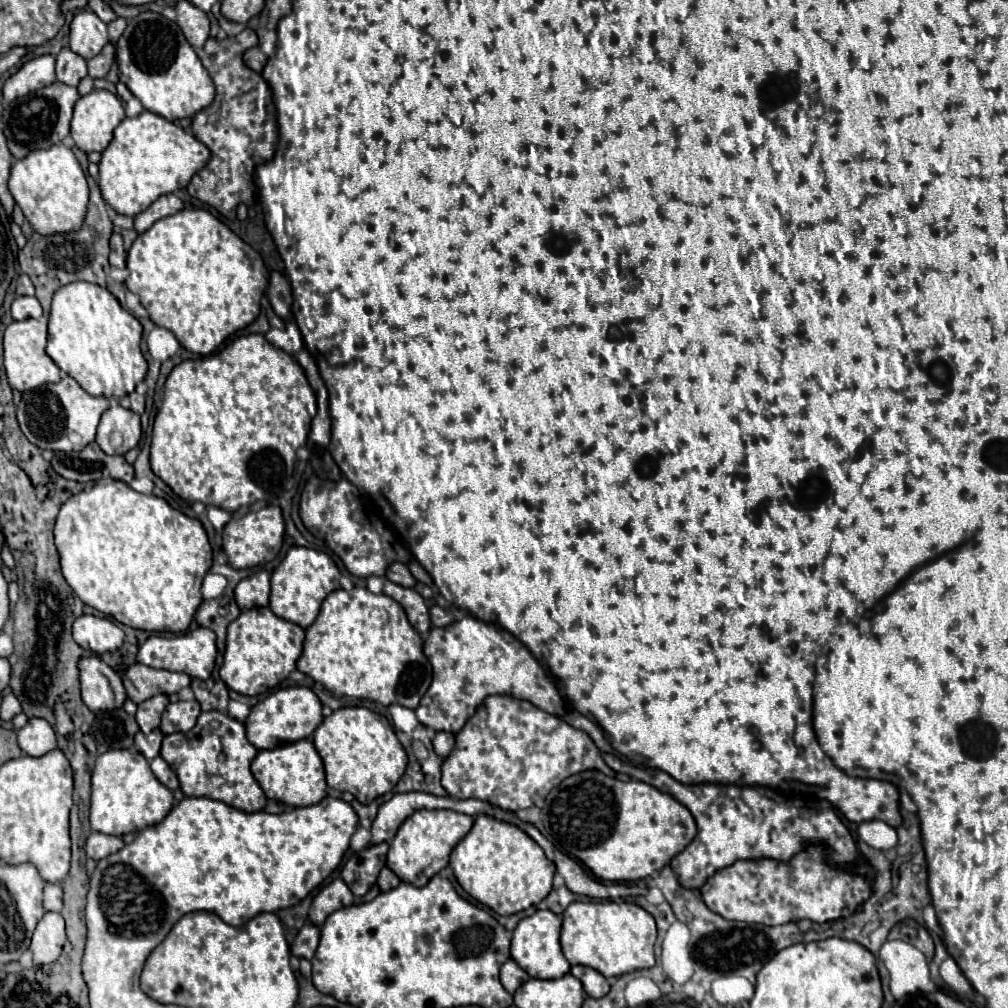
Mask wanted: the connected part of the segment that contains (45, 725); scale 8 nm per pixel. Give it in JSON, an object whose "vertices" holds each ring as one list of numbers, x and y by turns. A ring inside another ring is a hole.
{"vertices":[[31,718,27,726,21,728,17,734,19,734,19,746,27,756,39,758,57,748,55,730,47,720]]}

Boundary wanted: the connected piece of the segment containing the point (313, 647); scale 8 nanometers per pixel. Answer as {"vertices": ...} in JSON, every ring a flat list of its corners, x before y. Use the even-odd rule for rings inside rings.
{"vertices":[[355,586,351,592,339,588,323,600,317,620,305,630,305,644,303,654,297,660,297,670,311,676,315,682,321,682,335,696,347,694,353,698,377,700,385,706,401,704,413,710,431,684,431,664,423,654,423,640,415,628,411,628,401,604,387,594,373,594,361,586]]}

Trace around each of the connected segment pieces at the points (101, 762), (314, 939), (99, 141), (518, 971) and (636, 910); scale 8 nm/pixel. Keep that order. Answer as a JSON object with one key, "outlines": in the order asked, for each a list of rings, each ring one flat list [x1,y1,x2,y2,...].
{"outlines":[[[109,750,97,756,91,790,91,830,125,836,129,832,155,826,169,814,173,802,173,792,153,776,143,754,133,754,129,750]],[[305,924,291,944,291,954,297,958,311,960,317,944,319,944,319,928,315,924]],[[93,90,81,96,75,104,71,120,71,136,79,150,83,152,103,152,113,130,125,118,125,108,121,100,109,90]],[[507,960,503,964,503,968,501,968,501,984,509,994,513,994,519,988,519,984,525,984,527,980,529,980,529,974,515,960]],[[571,902,567,910,563,912,563,930,561,930,561,948,565,958,571,966,581,964,595,968,605,978,621,976,627,972,635,972,641,968,651,968,655,964,653,946,657,938,657,926,649,912,645,912,641,906,631,902]]]}

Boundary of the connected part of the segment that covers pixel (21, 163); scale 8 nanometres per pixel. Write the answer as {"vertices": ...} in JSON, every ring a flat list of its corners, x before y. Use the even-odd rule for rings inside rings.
{"vertices":[[63,142,53,144,47,150,35,150,23,160,15,160,9,176,9,192,39,234,73,232,83,226,89,188,77,156]]}

